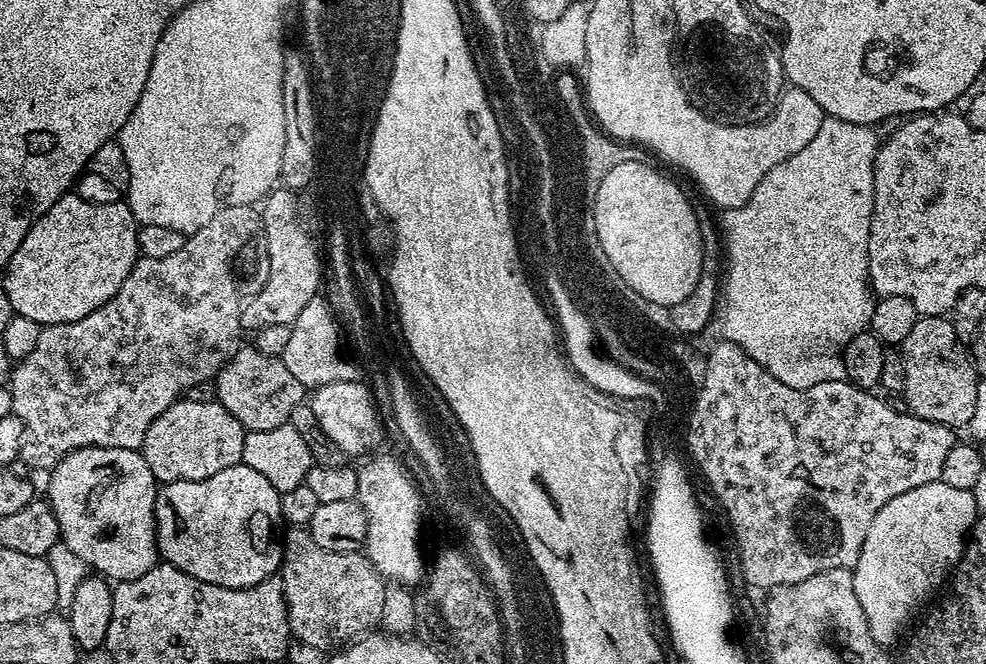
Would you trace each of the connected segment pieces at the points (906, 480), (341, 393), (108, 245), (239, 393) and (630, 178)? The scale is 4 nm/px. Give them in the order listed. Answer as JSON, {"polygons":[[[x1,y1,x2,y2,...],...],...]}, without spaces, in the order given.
{"polygons":[[[719,342,712,348,712,353,708,356,708,361,704,364,704,377,699,377,698,391,695,393,699,399,699,407,696,408,695,420,692,422,692,448,695,448,696,457,699,457,700,464,703,464,708,479,712,482,712,486,716,488,716,492,727,509,726,523,732,527,732,536,736,539,736,548,740,551,740,572,744,575,744,580,752,588,764,588,763,590,771,590,782,586,783,584,797,584,806,578,814,578,814,574,822,574,826,570,834,570,835,568,853,569,858,562,858,558,862,554,862,542,866,542,866,530,870,530,870,522,874,522,874,514,878,514,878,510,882,510,882,506,886,506,886,502,890,502,894,498,898,498,898,494,906,494,906,490,914,490,918,486,926,486,930,482,940,479,942,474,942,465,946,463,946,457,950,454,950,450,958,442,958,436,953,429,948,428,944,424,938,422,930,422,926,418,918,418,907,410,899,412,896,408,891,408,884,400,879,400,875,395,875,391,866,388,857,388,855,384,848,383,847,379,835,380,834,382,818,382,812,388,791,388,782,382,778,382,778,378,774,378,774,374,770,374,758,362,754,362,754,358,750,358,750,354,746,354,738,346,727,342]],[[330,382,330,386,322,386,311,393,310,403,314,410,314,418,318,418,318,426,326,430,326,435,344,451,345,457,364,458,379,449,376,447,384,436,384,428,380,425,380,412,376,409,376,400,364,382]],[[72,195,58,198,58,202,54,202,54,206,50,206,50,210,46,210,34,226,30,226,26,238,22,238,22,246,14,250,2,272,2,286,6,290,6,298,10,298,13,313,22,318,34,318,34,322,41,326,78,322,78,318,86,318,86,314,110,302,140,256,140,243,136,237,138,225,127,203,99,204,96,200,83,200]],[[255,346,241,347,237,351,232,361,216,374,214,387,215,399,226,410,230,410,238,422,242,422,245,432,278,430,278,426,291,421,294,406,306,400,306,390,298,378,286,370,283,359,262,354]],[[648,162,625,164,604,180,597,201,597,223,612,263,635,288,635,297,648,304,671,306,682,302,700,277,704,257,701,217,696,216,683,190,651,166]]]}

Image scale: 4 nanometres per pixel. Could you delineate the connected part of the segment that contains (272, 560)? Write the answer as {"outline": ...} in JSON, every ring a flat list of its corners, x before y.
{"outline":[[243,462,218,470,218,474,210,474,210,478,179,480,163,485,156,493,154,518,159,559,190,574,190,578,198,578,198,582,227,588,249,588,263,580,273,579,279,573,282,559,280,493,266,482,263,474,250,470,250,466]]}

